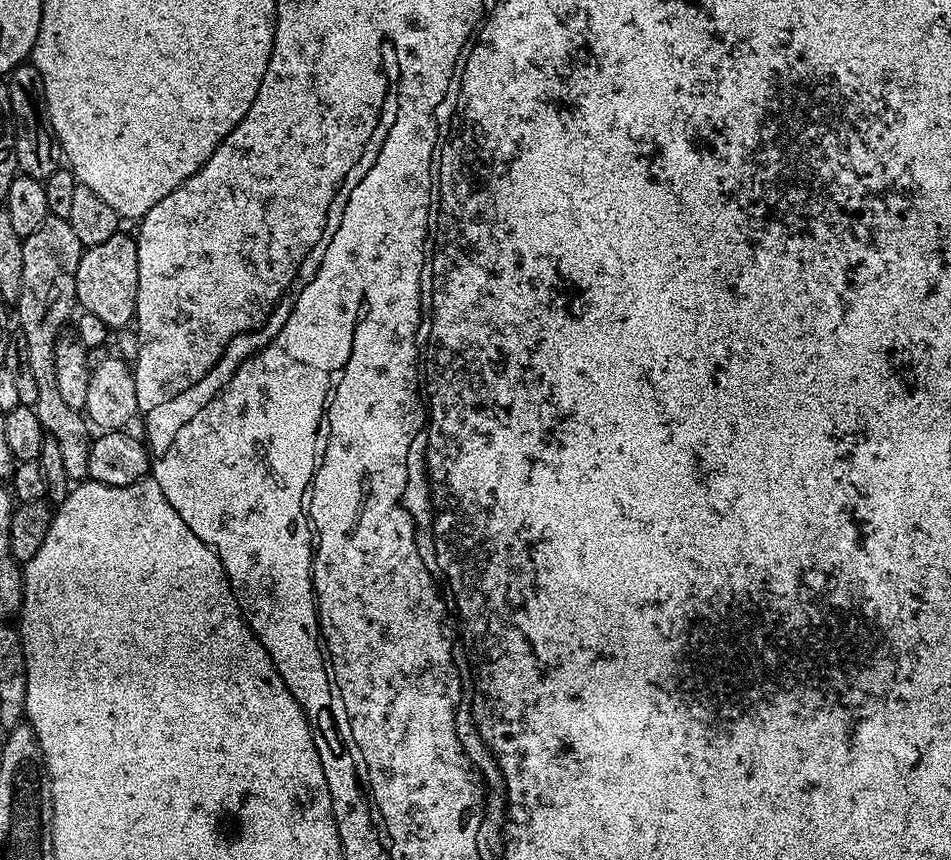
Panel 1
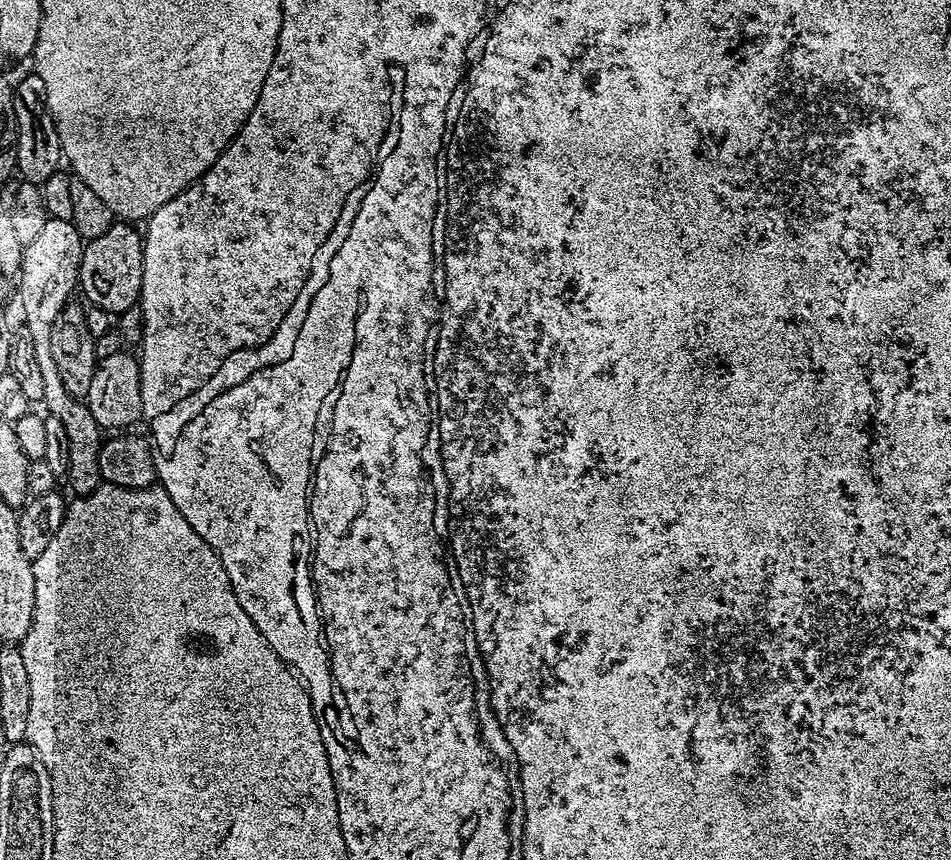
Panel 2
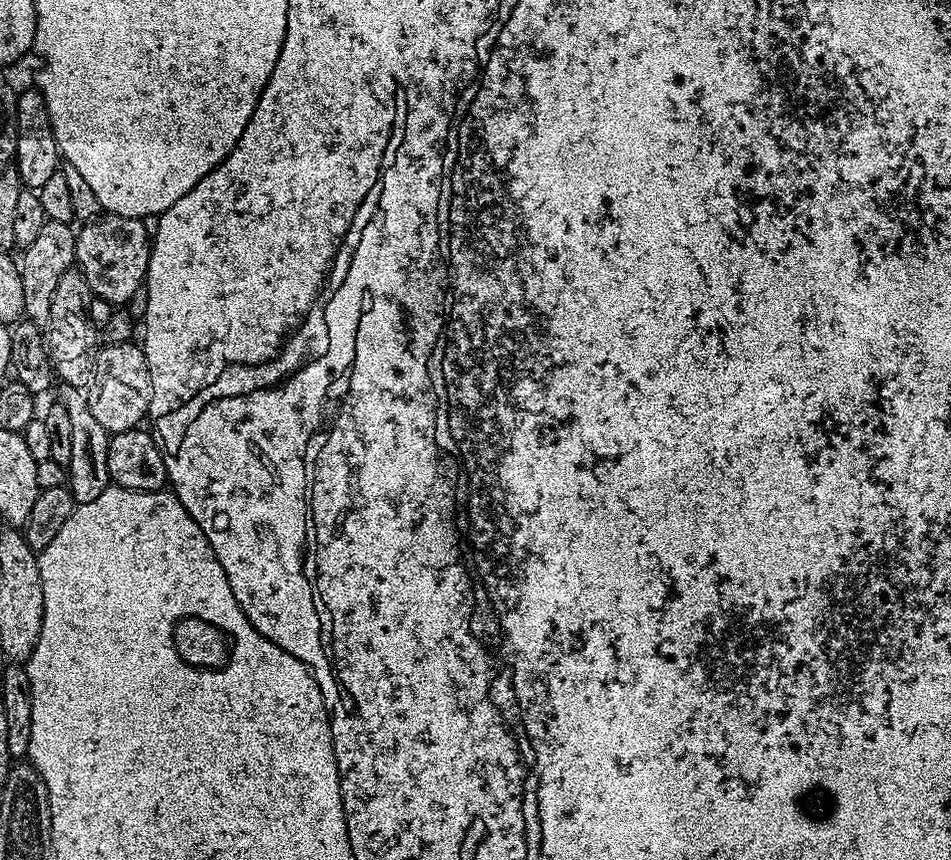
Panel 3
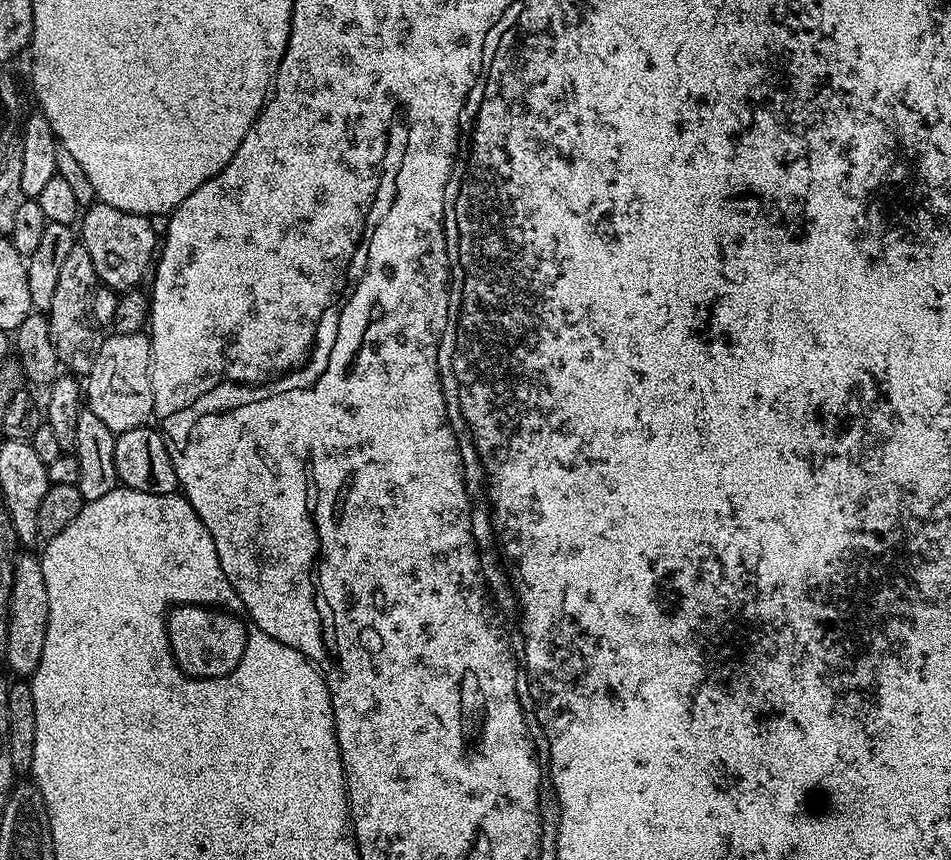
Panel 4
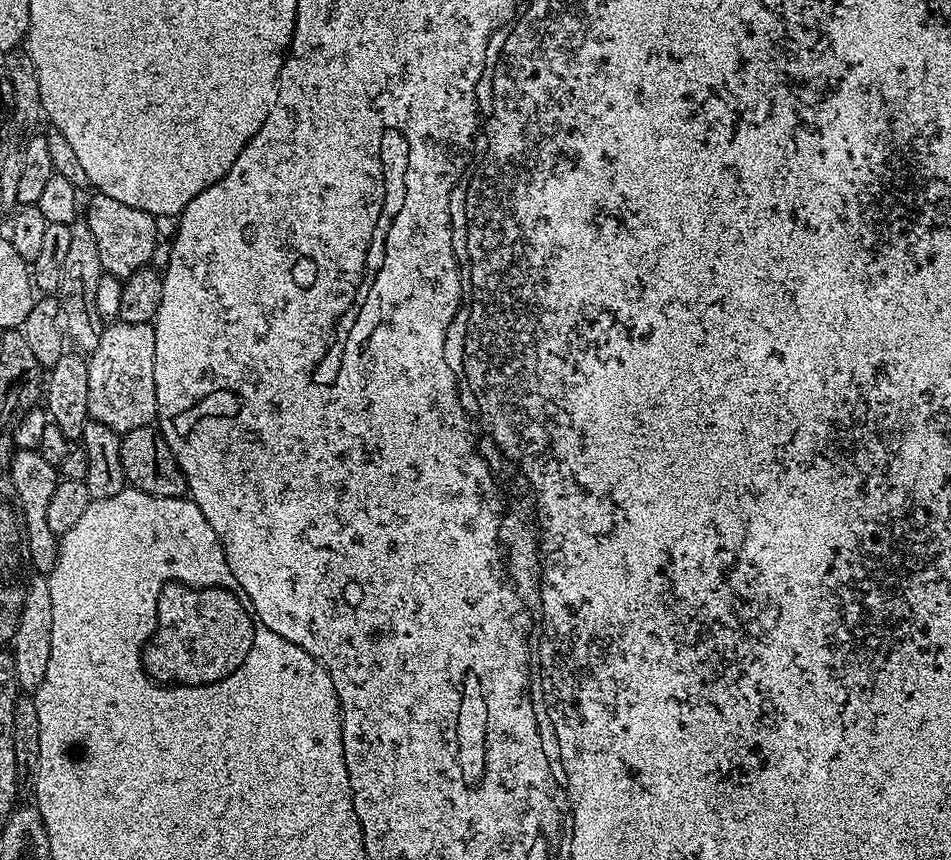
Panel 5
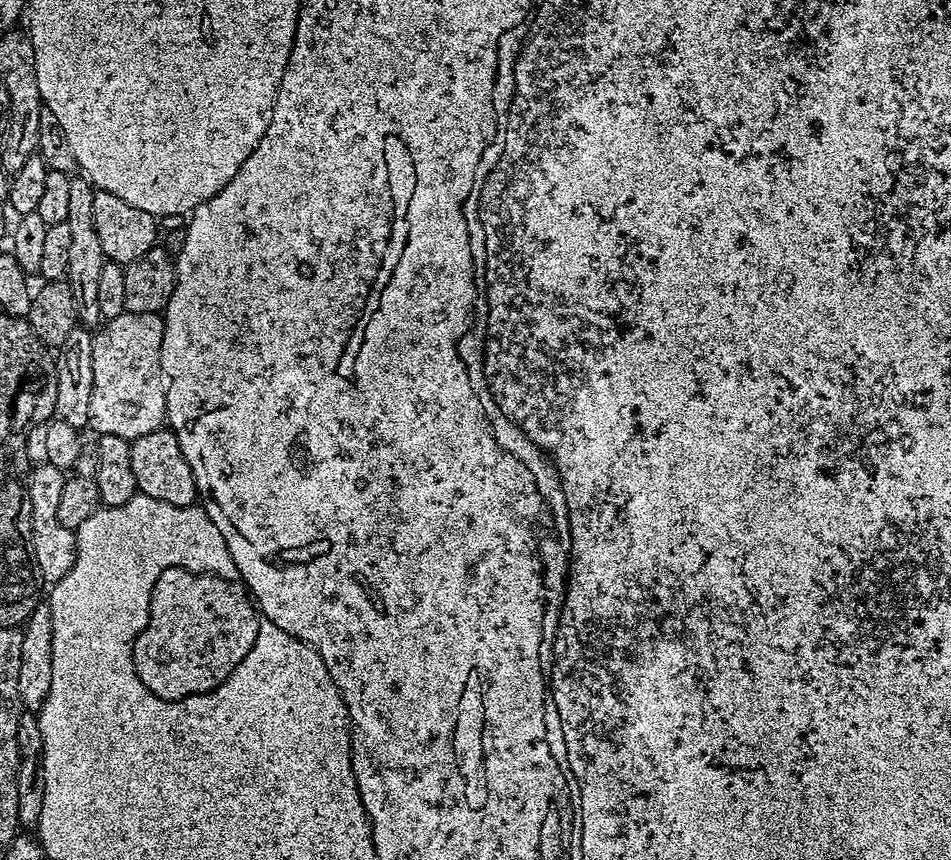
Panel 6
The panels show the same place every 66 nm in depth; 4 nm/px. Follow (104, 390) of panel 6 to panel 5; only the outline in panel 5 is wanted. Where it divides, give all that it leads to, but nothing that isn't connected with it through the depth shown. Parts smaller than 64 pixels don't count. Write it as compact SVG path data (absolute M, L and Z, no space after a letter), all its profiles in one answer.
M112 322L103 329L98 346L87 357L88 414L97 424L105 424L121 434L152 424L156 420L156 387L154 386L154 327L151 323L131 325Z

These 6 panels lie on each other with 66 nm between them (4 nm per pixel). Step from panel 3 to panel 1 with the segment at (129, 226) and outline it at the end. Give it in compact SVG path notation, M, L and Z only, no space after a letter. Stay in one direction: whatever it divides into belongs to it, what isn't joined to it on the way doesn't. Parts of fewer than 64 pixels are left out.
M121 230L114 233L106 242L102 242L93 248L84 248L78 262L78 274L76 275L76 304L83 311L94 314L101 322L106 322L109 330L124 328L133 323L136 315L136 299L138 298L138 250L135 239L127 236L127 231Z

